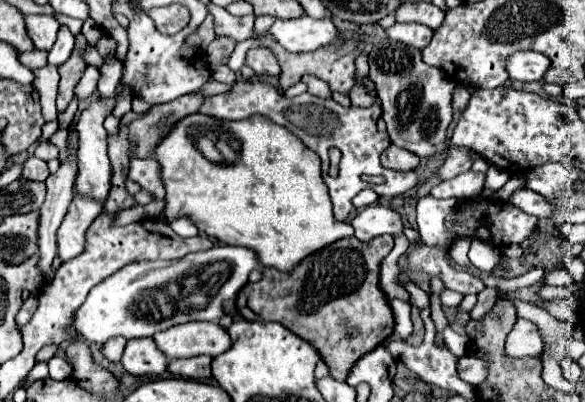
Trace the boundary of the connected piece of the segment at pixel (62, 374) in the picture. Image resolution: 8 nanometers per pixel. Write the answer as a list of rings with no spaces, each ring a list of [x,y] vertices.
[[[53,356],[47,364],[49,364],[49,378],[51,380],[71,380],[73,378],[73,368],[61,356]]]

